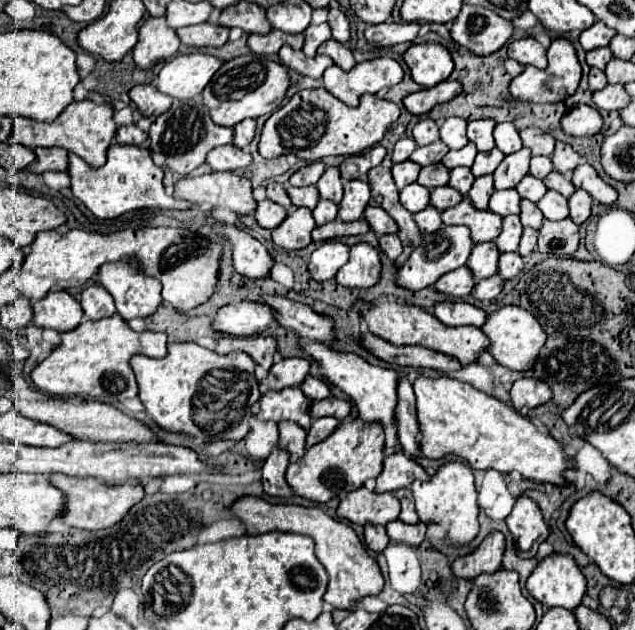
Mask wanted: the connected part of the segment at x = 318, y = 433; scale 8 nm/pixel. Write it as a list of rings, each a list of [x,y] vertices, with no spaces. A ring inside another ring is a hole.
[[[321,417],[321,419],[315,419],[307,431],[307,449],[313,447],[315,443],[323,441],[327,435],[333,433],[333,429],[339,425],[337,419],[333,417]]]

